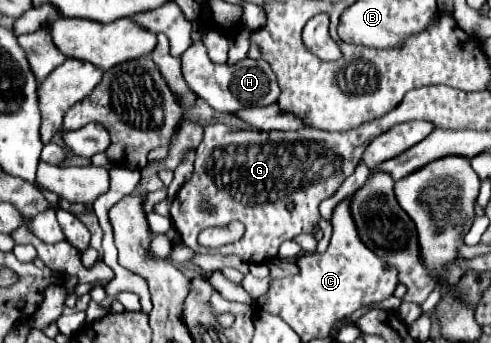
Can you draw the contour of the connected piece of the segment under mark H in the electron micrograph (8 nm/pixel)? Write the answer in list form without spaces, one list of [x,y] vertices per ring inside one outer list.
[[[203,41],[193,43],[183,55],[181,55],[181,71],[183,77],[189,85],[191,91],[195,91],[199,97],[203,97],[213,109],[221,111],[221,113],[233,113],[237,109],[243,107],[251,107],[251,105],[271,105],[277,101],[279,97],[279,85],[277,79],[271,71],[271,67],[267,65],[267,61],[259,59],[243,59],[237,65],[213,65],[211,59],[207,57],[207,49],[203,45]]]

